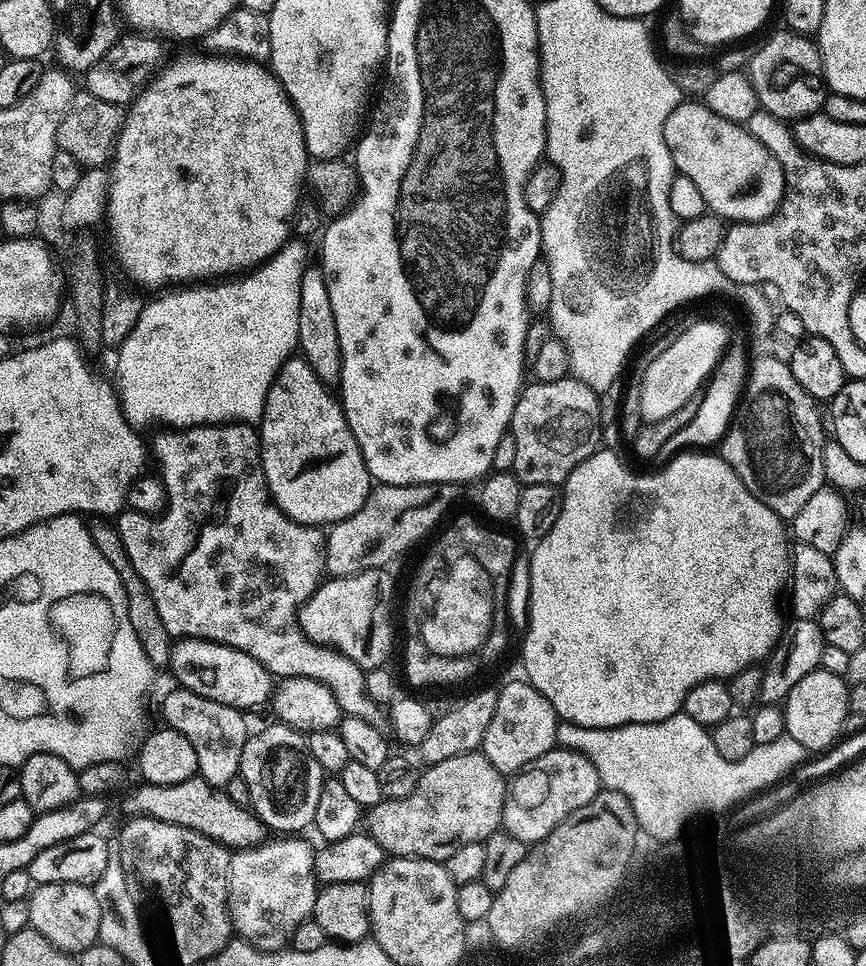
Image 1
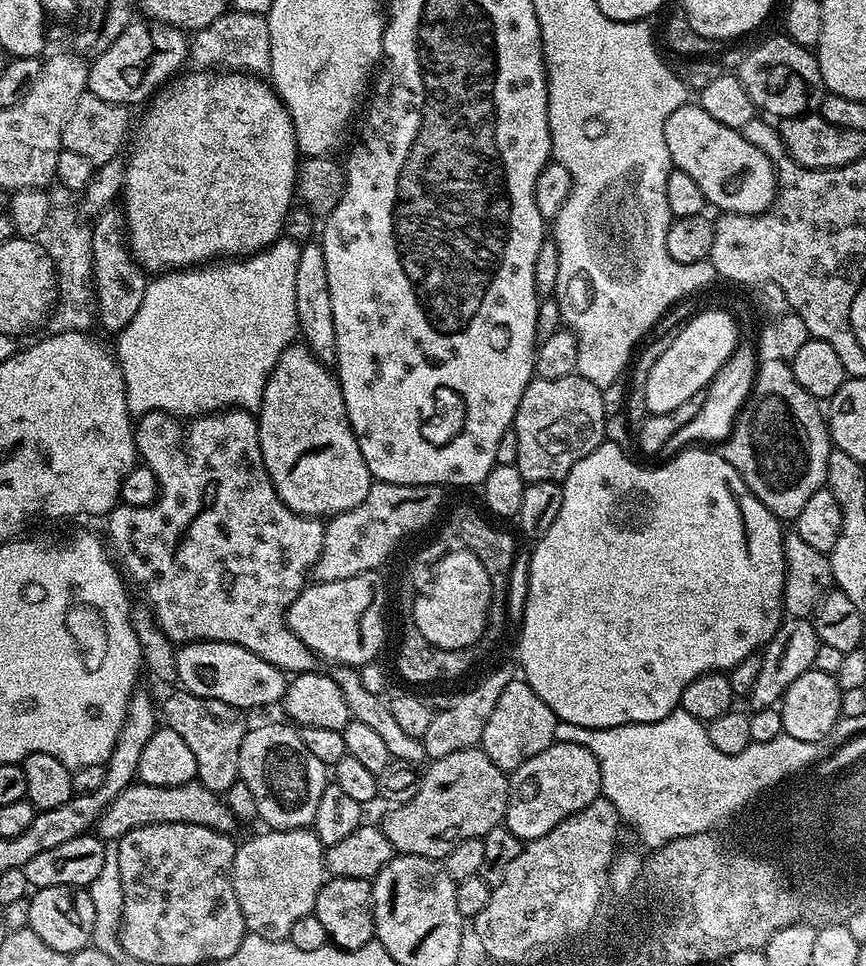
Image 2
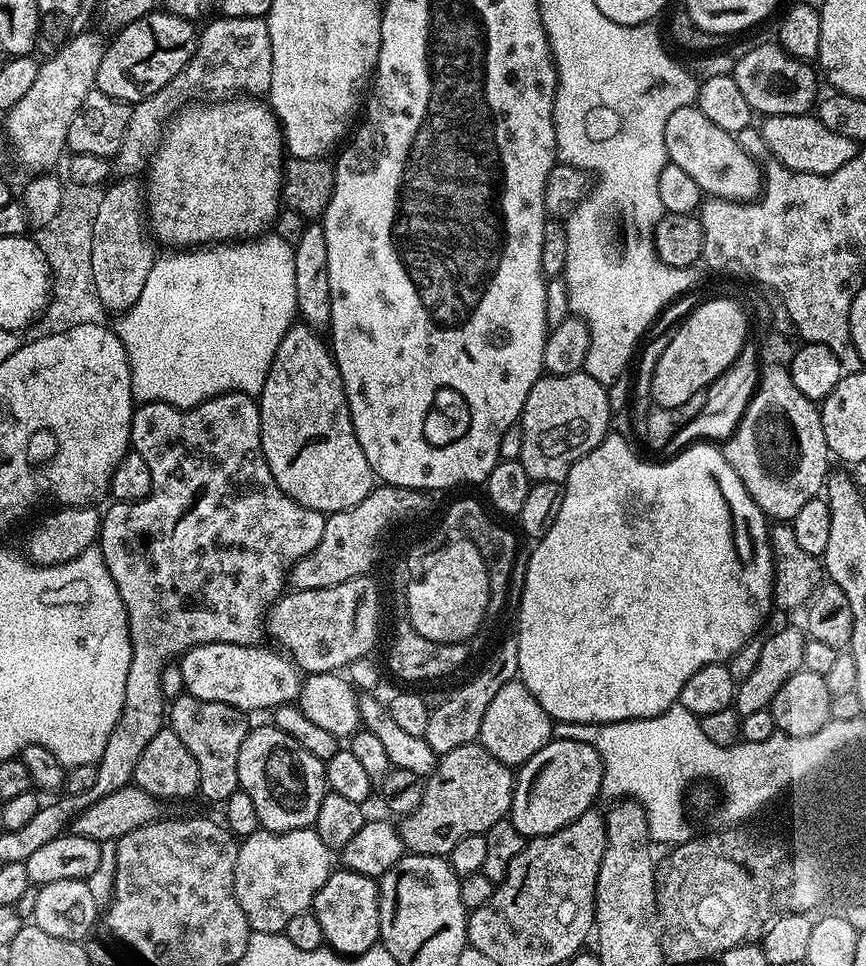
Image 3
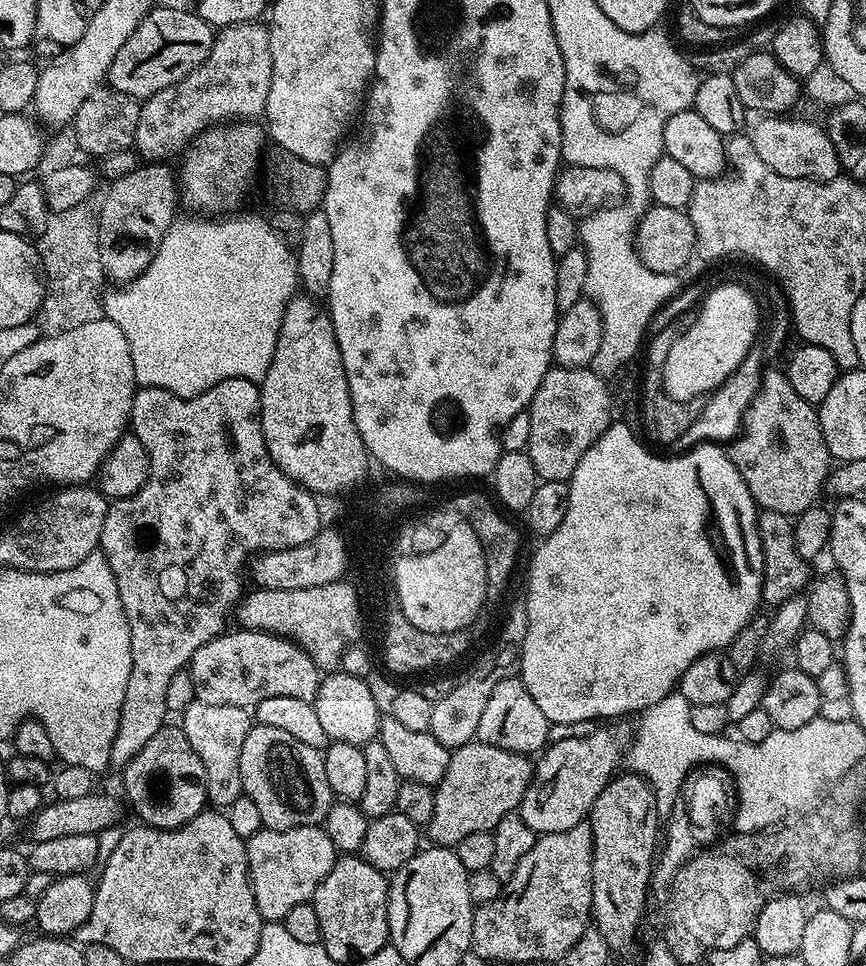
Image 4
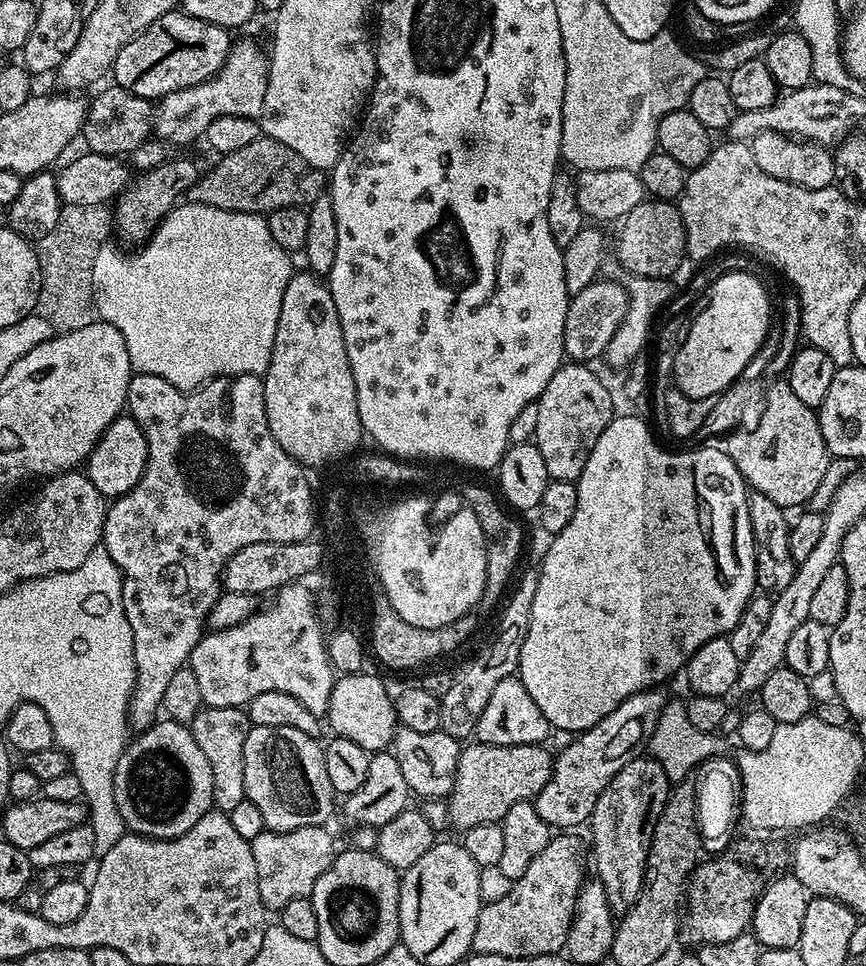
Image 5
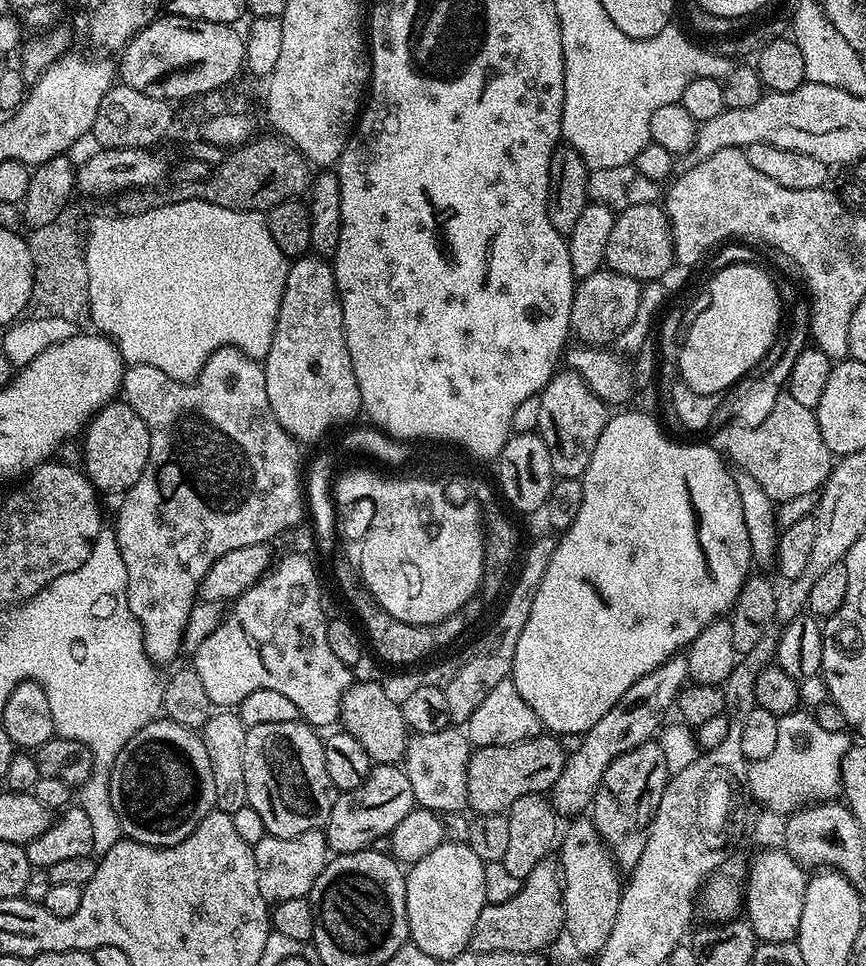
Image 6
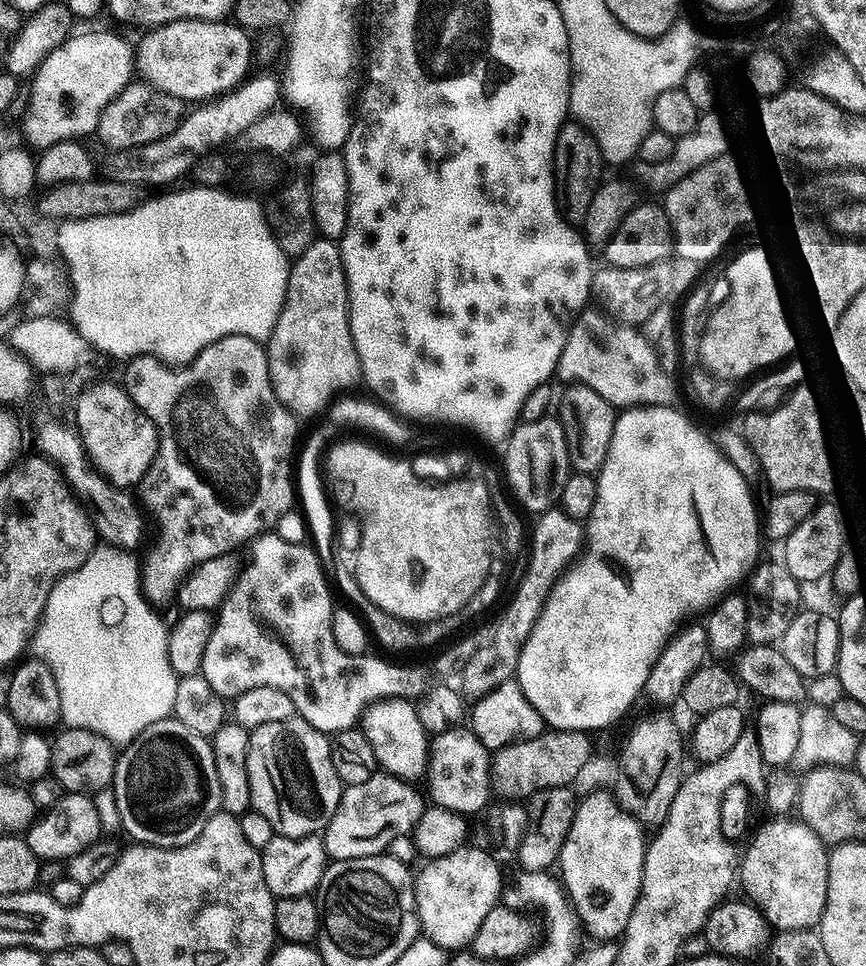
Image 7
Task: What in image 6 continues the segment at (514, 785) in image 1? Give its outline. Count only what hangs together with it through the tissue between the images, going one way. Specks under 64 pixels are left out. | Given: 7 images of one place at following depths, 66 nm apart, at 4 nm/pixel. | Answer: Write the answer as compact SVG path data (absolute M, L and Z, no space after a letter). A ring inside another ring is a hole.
M684 654L672 656L650 674L638 678L638 682L634 682L634 686L622 694L620 701L590 731L583 733L581 740L584 741L573 752L571 749L567 753L562 774L558 774L558 782L554 782L550 793L553 810L567 818L587 813L610 762L614 762L614 758L623 752L649 743L661 731L665 723L664 715L671 708L673 711L681 690L688 683L688 658Z

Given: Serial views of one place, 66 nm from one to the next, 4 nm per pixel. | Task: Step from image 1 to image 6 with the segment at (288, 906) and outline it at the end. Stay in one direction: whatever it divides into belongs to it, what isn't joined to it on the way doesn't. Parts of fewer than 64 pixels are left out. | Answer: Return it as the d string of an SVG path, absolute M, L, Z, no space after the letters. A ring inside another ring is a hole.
M320 830L298 834L294 838L266 835L262 842L255 844L253 852L257 859L258 885L262 898L272 906L278 902L286 902L286 898L307 897L318 874L322 874L330 859L328 837Z

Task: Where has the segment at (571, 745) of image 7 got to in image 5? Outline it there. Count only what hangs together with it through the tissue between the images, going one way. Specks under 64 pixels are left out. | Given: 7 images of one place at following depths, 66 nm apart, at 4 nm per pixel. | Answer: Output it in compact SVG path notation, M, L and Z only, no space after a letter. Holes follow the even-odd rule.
M468 742L461 747L456 777L450 795L447 797L448 816L457 830L470 826L482 826L482 822L500 823L500 819L519 800L532 800L542 790L552 773L553 753L547 752L544 744L523 744L522 746L494 746L479 742Z

